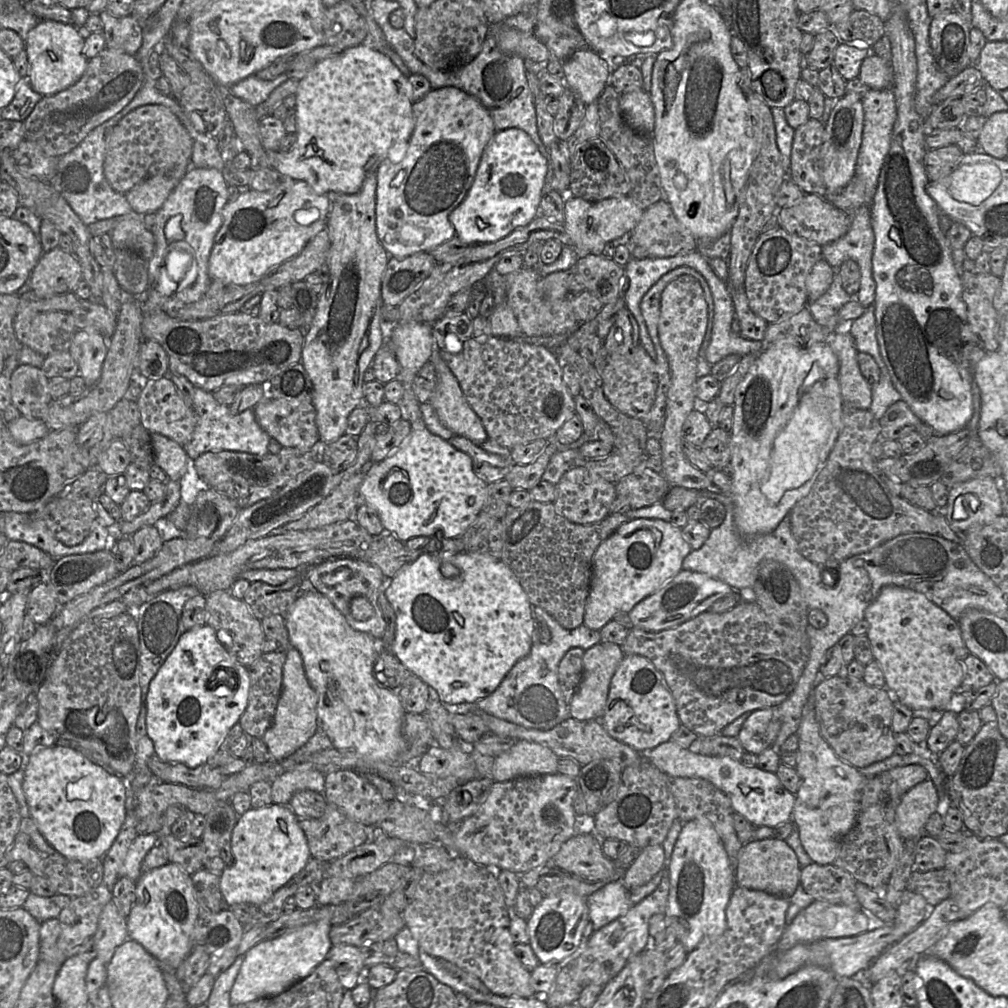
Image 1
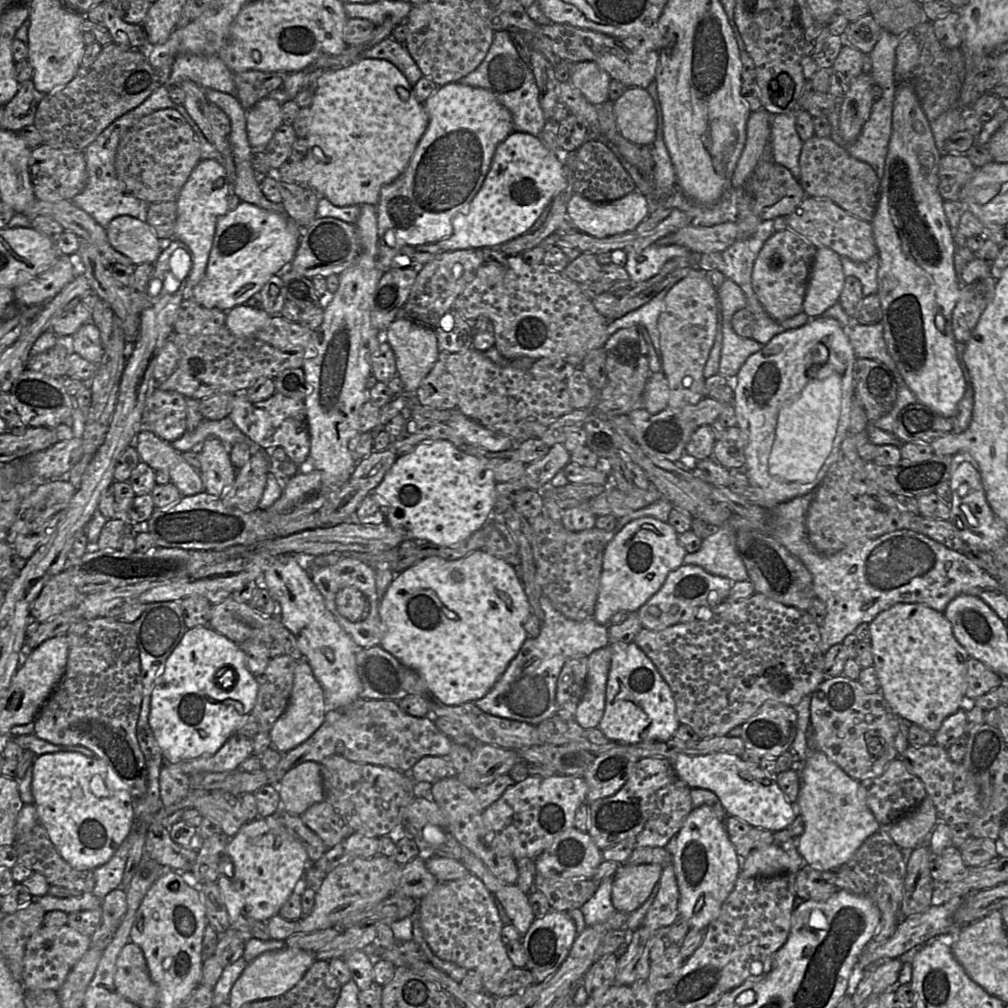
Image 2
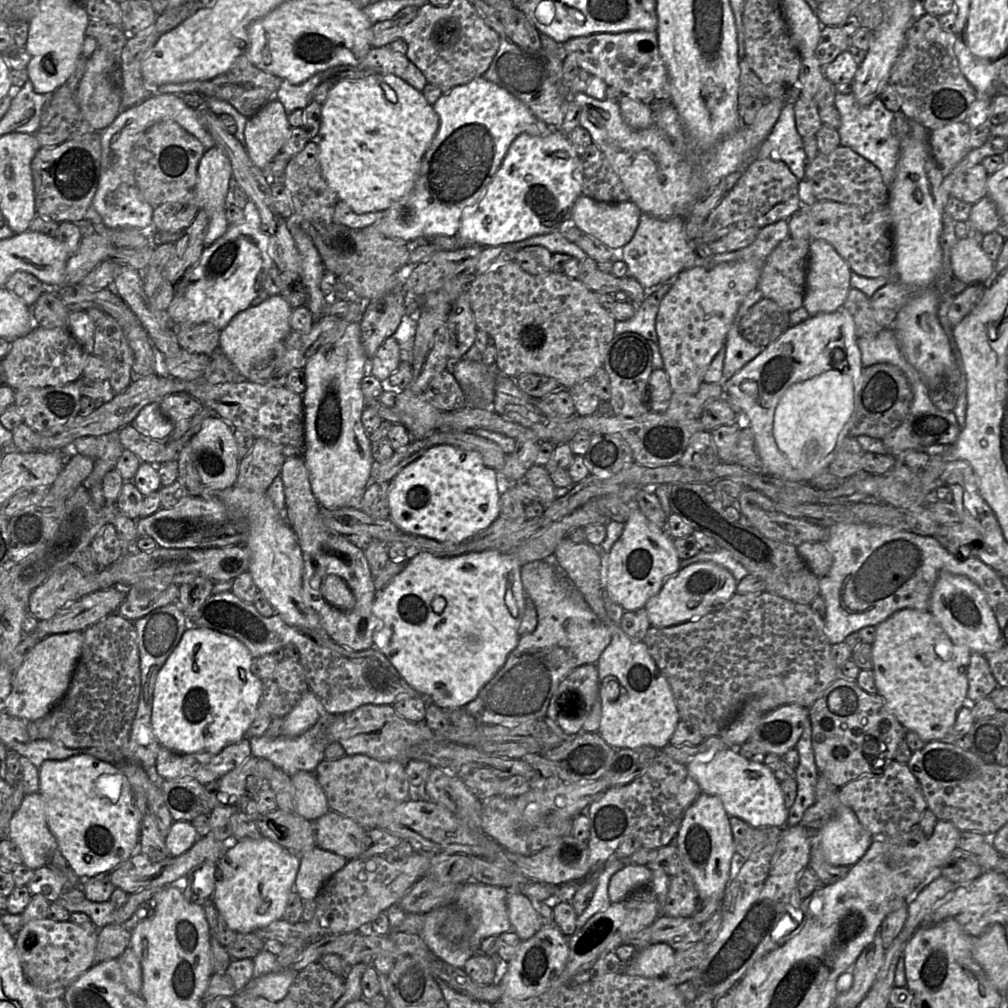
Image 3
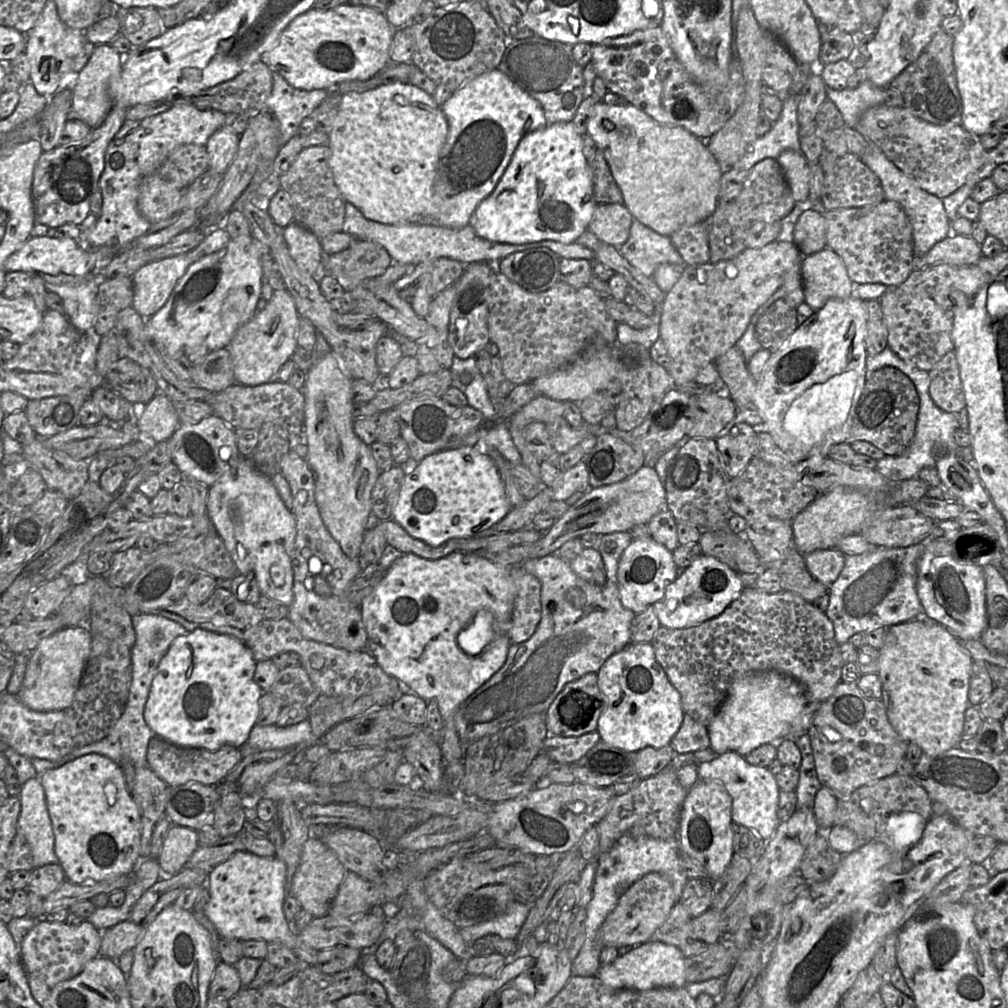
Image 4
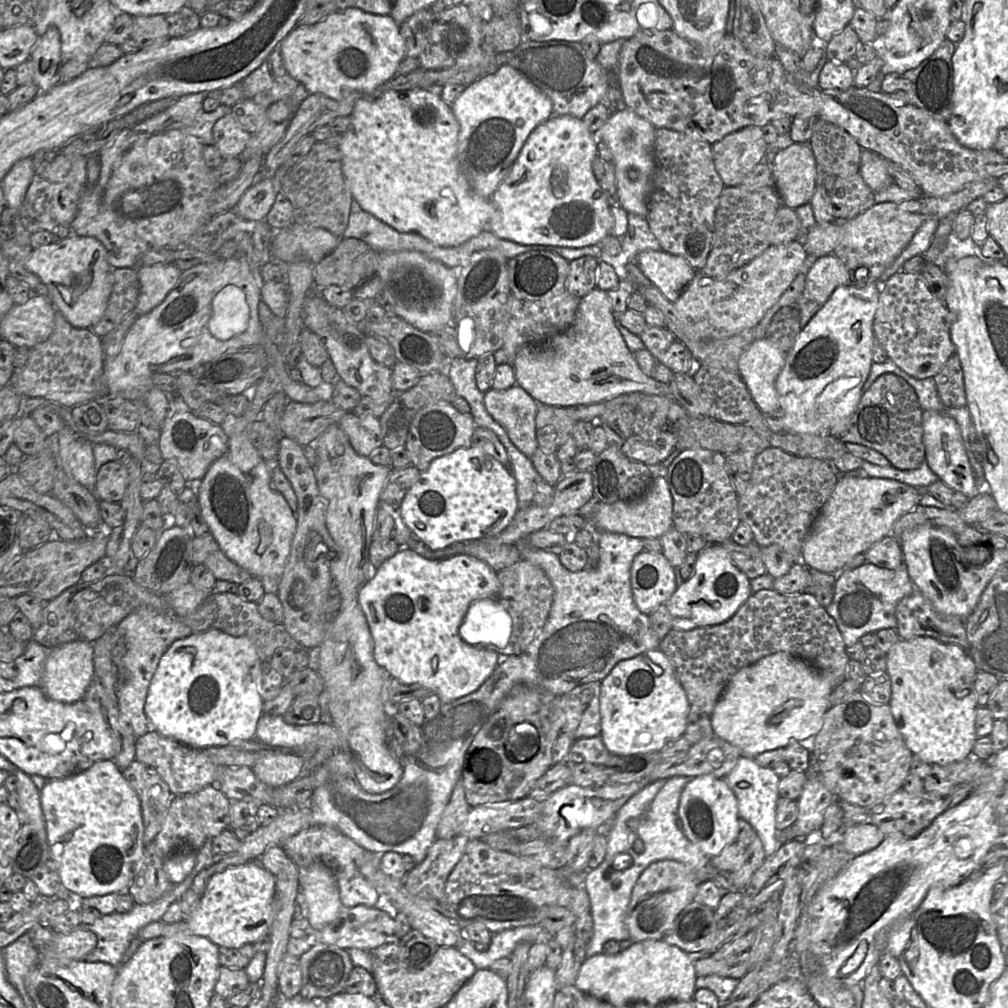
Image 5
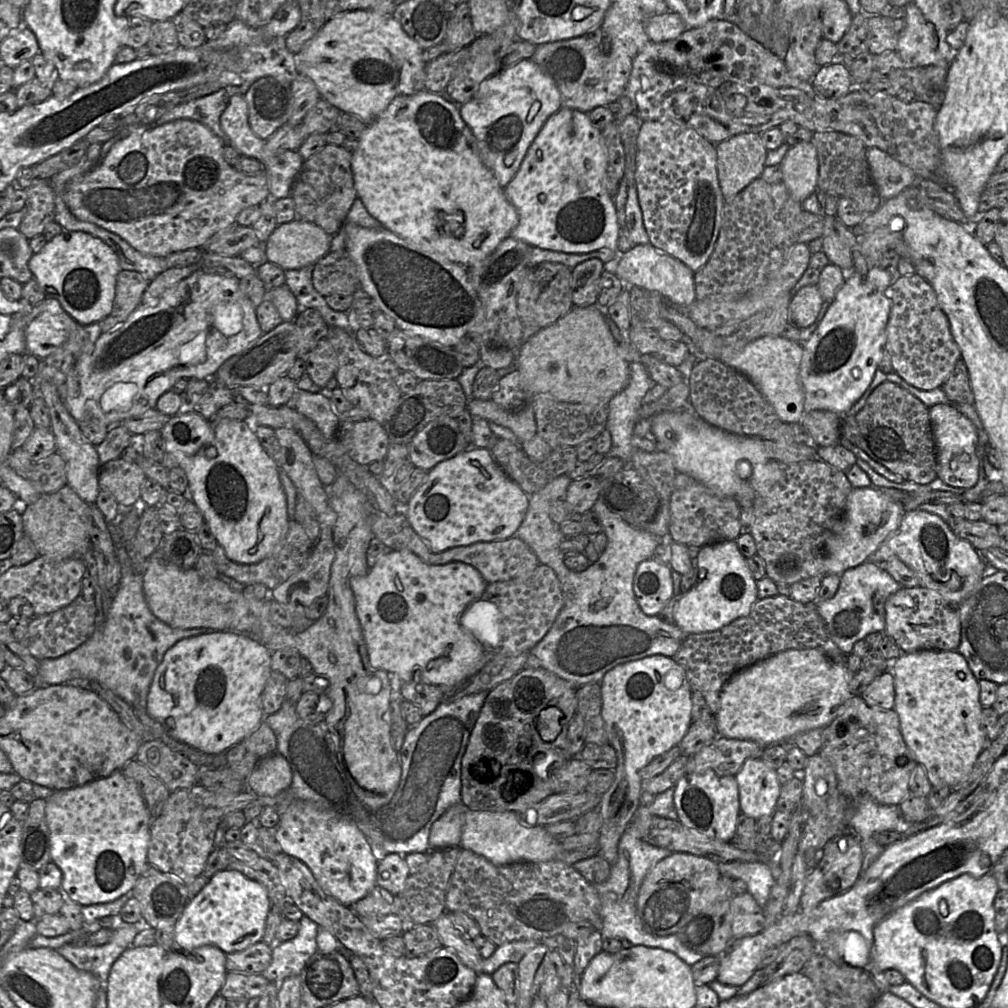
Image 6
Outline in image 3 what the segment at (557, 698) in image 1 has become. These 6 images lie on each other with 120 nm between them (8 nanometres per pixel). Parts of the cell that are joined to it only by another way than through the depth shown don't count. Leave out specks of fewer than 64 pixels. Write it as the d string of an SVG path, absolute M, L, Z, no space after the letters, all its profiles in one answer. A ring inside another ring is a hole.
M555 556L523 565L521 580L527 598L536 607L538 623L533 632L520 636L503 667L480 690L477 697L465 706L467 713L480 724L515 727L546 717L550 700L560 682L575 668L584 664L596 664L612 638L610 629L591 610L581 592L557 564Z

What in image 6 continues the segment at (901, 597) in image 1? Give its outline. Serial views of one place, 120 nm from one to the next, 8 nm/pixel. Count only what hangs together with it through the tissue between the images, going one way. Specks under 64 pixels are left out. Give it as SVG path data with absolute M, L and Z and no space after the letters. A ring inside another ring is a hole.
M920 650L913 653L902 653L893 661L890 662L890 671L894 677L895 701L893 710L898 714L900 720L900 730L902 737L907 747L909 748L914 760L922 765L926 771L927 777L932 784L932 787L949 786L952 789L958 787L971 773L975 762L981 752L986 748L989 739L981 725L981 715L984 709L980 703L980 687L978 680L968 666L966 659L957 651L939 651L939 650Z

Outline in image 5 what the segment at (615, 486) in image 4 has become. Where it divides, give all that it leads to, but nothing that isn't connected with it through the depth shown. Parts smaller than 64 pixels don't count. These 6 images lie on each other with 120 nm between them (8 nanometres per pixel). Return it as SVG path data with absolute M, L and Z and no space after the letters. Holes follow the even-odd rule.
M653 477L648 490L640 498L614 503L599 502L586 527L592 532L606 531L625 534L639 539L660 538L673 526L673 498L665 477Z

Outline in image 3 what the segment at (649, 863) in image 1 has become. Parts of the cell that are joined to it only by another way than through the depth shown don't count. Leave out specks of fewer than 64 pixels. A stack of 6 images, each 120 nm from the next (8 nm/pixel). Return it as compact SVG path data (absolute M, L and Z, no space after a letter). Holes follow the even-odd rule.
M627 863L611 879L609 897L612 903L627 898L634 890L650 885L652 871L646 865Z

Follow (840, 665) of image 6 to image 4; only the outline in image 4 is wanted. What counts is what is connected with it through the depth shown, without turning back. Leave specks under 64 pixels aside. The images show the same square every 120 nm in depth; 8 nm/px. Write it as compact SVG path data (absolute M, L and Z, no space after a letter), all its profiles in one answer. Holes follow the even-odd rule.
M768 670L749 673L735 679L727 696L710 721L710 748L716 754L735 751L743 757L766 743L787 738L789 731L809 700L804 686L786 674Z

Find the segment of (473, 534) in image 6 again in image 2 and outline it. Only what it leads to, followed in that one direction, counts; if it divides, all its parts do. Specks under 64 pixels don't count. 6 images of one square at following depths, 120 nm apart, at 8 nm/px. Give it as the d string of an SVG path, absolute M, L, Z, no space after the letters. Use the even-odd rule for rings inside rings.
M438 439L425 440L417 445L411 452L399 456L390 471L375 489L374 493L384 502L387 508L388 524L396 531L404 533L410 539L414 539L415 541L428 541L438 546L449 547L468 539L473 533L480 530L493 515L496 499L496 484L497 482L494 479L493 471L481 460L460 450L448 440Z

